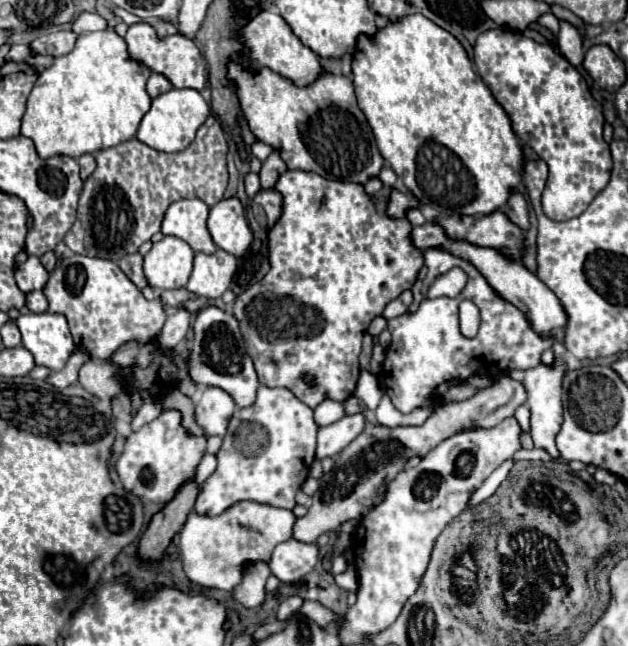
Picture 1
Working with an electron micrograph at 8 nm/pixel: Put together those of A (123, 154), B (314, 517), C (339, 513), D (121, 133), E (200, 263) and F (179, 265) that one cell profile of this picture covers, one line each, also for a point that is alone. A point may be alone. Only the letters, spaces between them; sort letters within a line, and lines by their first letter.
A
B C
D
E
F

